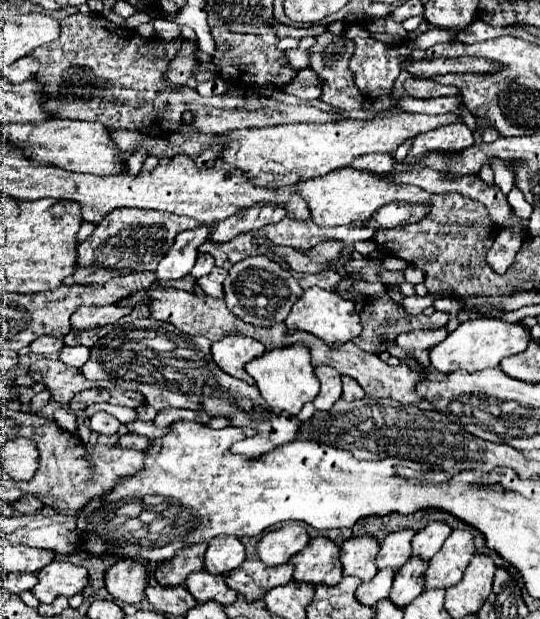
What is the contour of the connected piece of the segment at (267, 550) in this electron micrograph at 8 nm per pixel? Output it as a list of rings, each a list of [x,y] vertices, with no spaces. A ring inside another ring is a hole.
[[[283,524],[267,532],[257,544],[257,556],[267,566],[279,566],[289,562],[311,542],[303,524]]]

